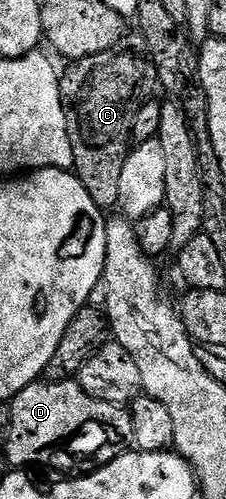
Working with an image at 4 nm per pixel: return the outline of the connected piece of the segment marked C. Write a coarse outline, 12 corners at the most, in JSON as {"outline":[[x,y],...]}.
{"outline":[[146,39],[63,70],[77,179],[105,211],[157,92]]}

